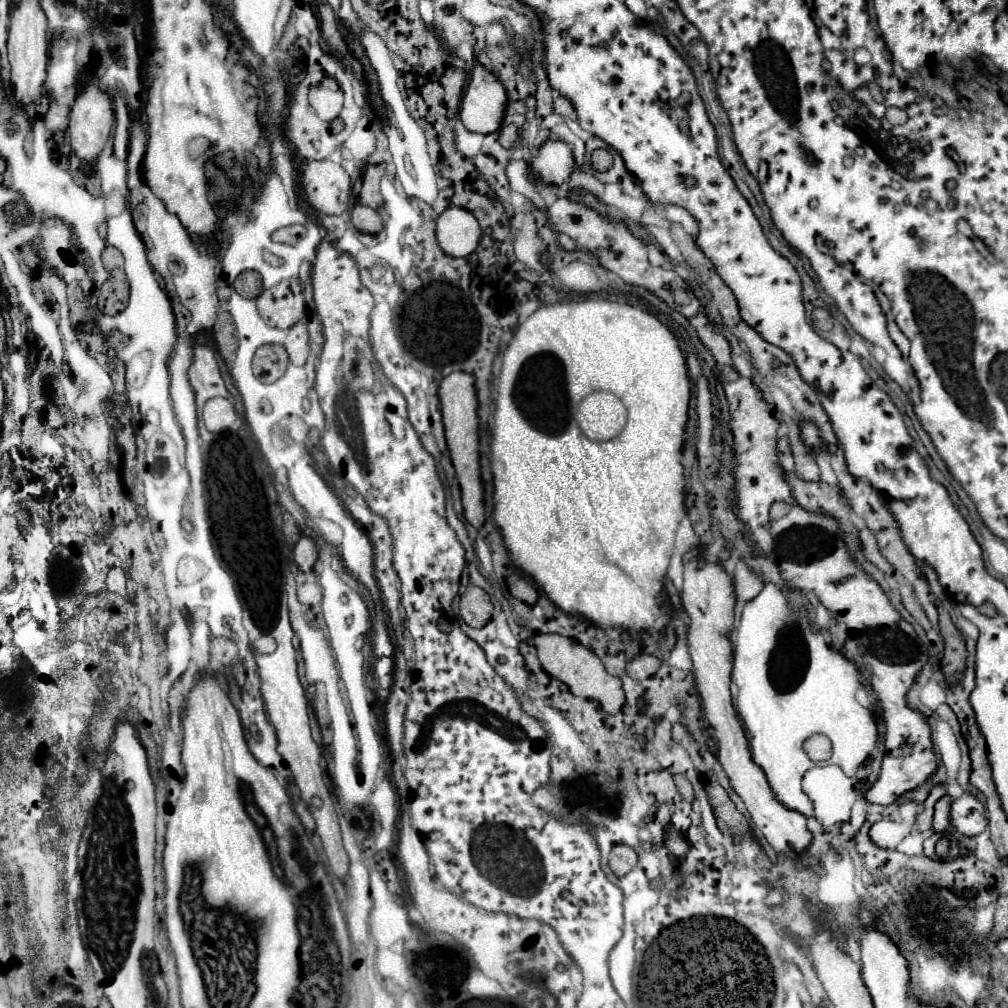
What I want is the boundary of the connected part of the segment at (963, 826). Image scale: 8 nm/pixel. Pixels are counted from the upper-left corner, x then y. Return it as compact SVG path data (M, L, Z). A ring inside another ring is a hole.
M964 791L950 805L950 823L958 835L976 837L980 835L988 821L984 817L984 805L974 791Z

